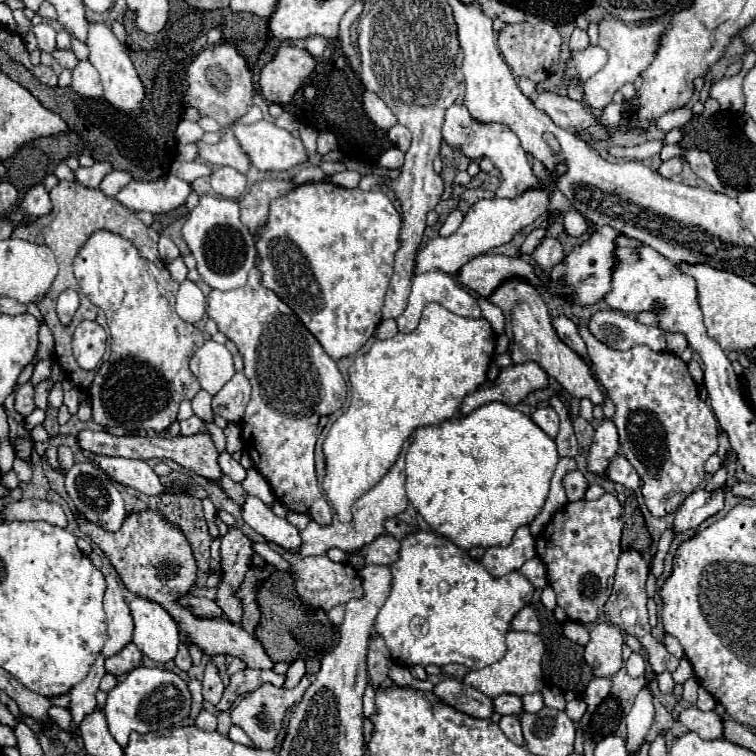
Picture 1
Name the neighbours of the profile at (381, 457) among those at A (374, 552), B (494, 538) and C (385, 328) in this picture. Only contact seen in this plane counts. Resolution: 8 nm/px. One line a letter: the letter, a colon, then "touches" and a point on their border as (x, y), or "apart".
A: apart
B: touches (434, 424)
C: touches (387, 338)

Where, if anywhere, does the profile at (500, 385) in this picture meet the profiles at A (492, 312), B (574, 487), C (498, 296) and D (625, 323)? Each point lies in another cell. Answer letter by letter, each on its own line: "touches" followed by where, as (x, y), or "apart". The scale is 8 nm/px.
A: apart
B: apart
C: touches (534, 362)
D: apart

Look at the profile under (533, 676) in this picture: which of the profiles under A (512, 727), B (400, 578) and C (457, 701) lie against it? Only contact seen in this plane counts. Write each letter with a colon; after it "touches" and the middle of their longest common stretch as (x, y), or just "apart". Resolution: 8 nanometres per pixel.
A: apart
B: touches (496, 660)
C: touches (476, 689)

